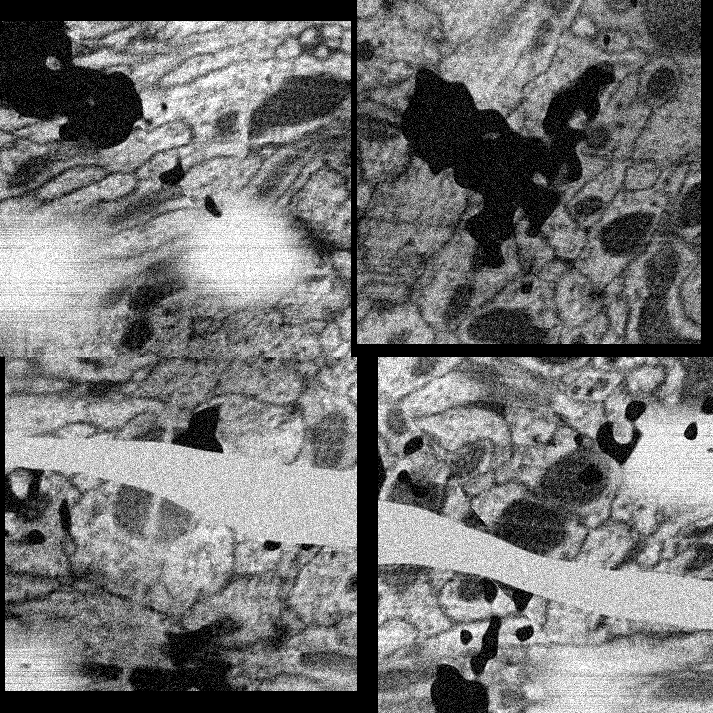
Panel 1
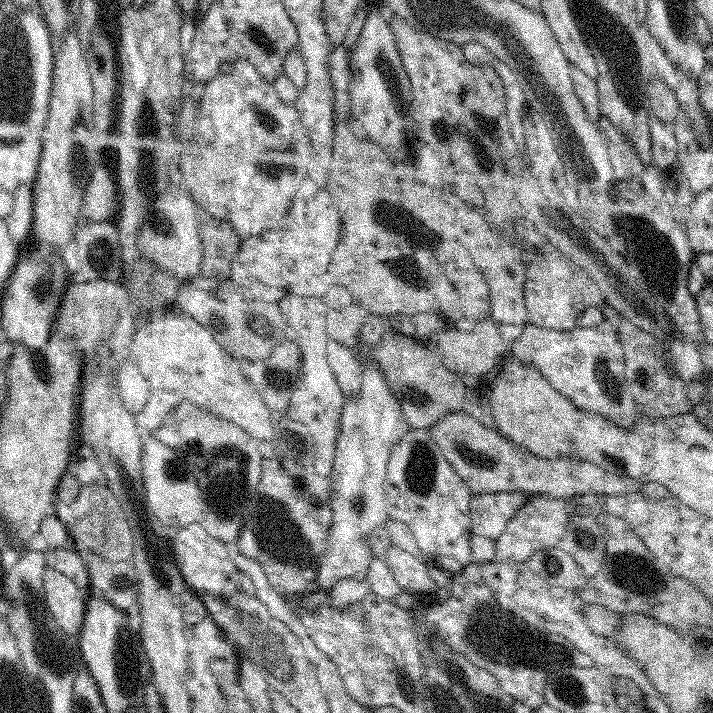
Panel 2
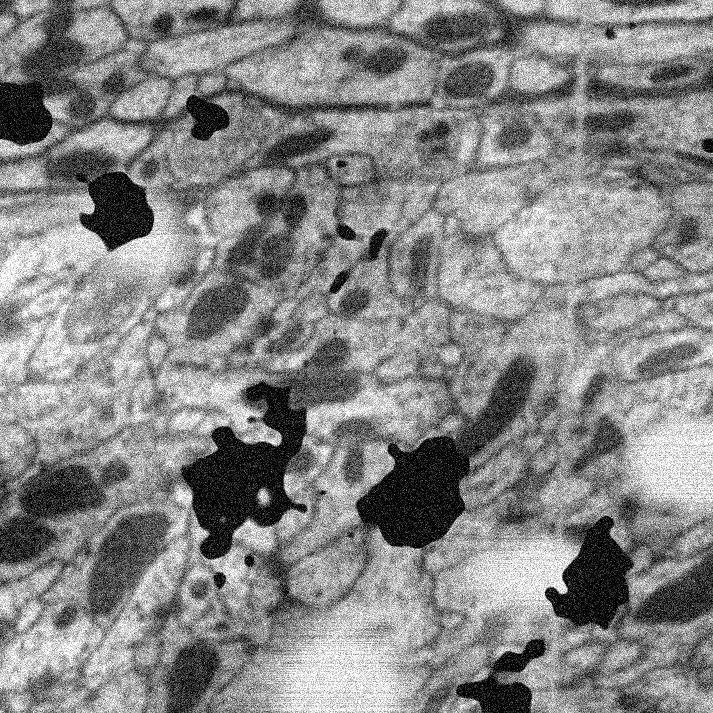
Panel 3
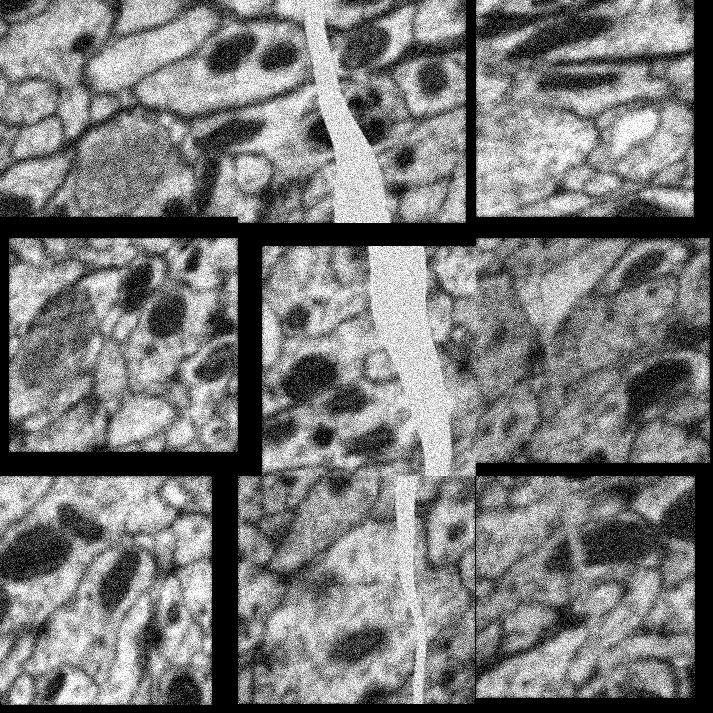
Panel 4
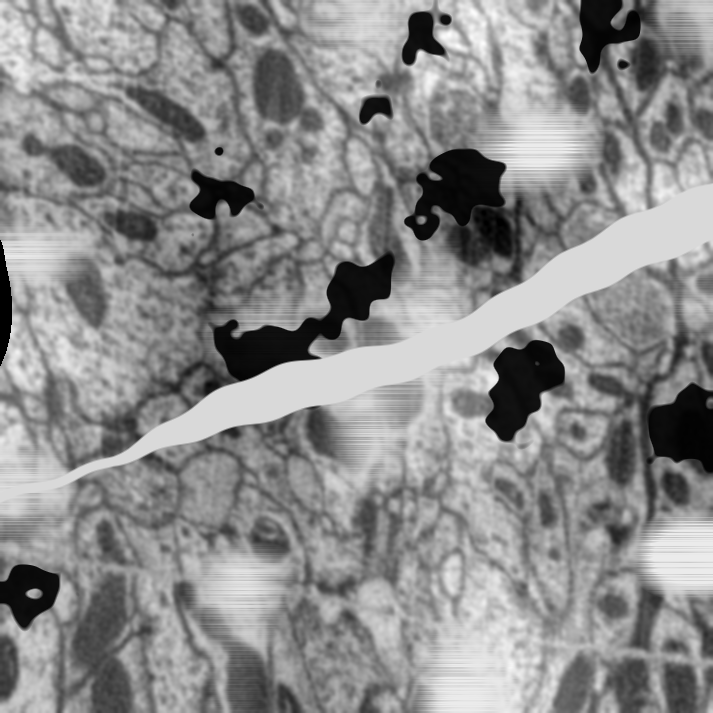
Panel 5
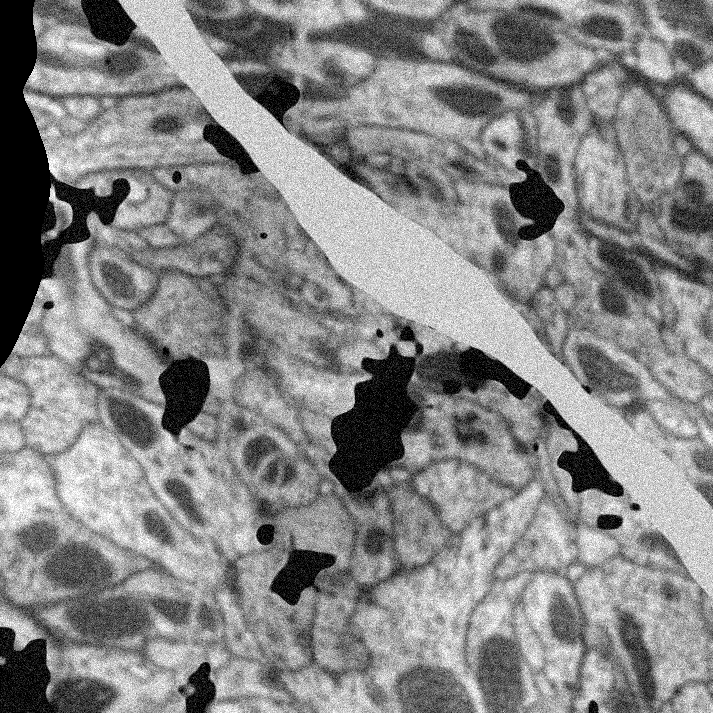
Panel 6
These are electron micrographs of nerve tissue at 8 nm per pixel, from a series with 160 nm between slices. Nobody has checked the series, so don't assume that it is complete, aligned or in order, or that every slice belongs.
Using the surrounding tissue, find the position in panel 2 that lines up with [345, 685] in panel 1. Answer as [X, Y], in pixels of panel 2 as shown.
[65, 368]

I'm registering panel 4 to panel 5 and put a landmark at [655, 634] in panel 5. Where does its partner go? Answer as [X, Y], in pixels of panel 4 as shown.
[456, 30]

